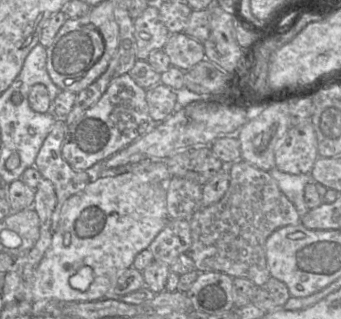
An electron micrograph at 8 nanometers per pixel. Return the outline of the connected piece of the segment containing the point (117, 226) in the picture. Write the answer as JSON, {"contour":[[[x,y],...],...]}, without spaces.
{"contour":[[[128,172],[113,177],[94,177],[83,191],[71,196],[63,204],[51,245],[34,274],[33,303],[91,302],[109,296],[117,277],[133,267],[137,254],[148,249],[170,220],[166,199],[166,183],[150,178],[147,173]]]}

